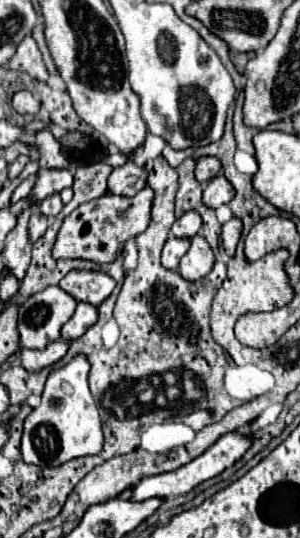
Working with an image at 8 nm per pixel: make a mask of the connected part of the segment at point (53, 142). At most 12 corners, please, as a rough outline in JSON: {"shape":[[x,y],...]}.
{"shape":[[50,130],[38,132],[40,168],[66,170],[58,140]]}

